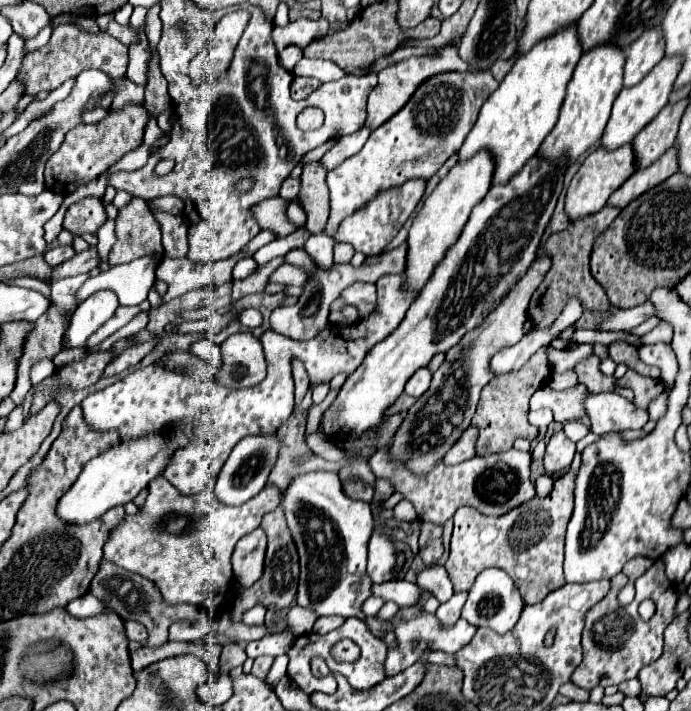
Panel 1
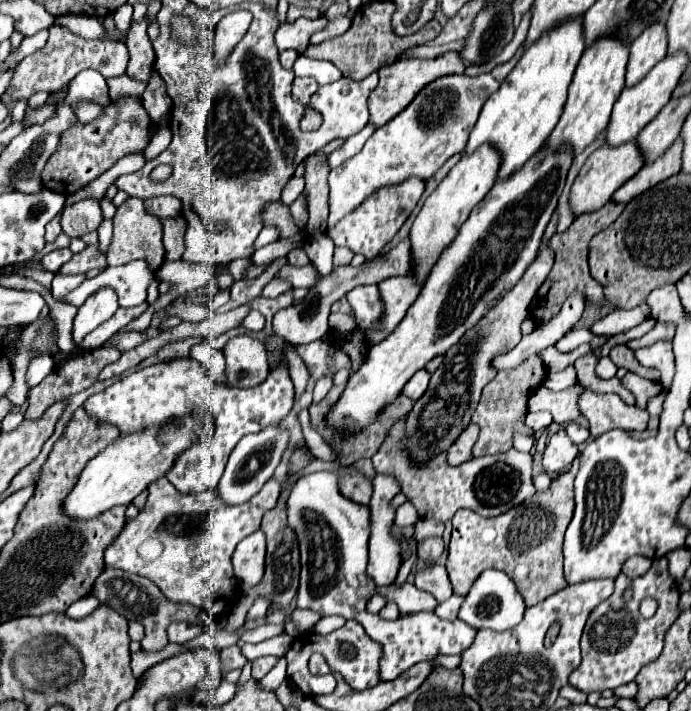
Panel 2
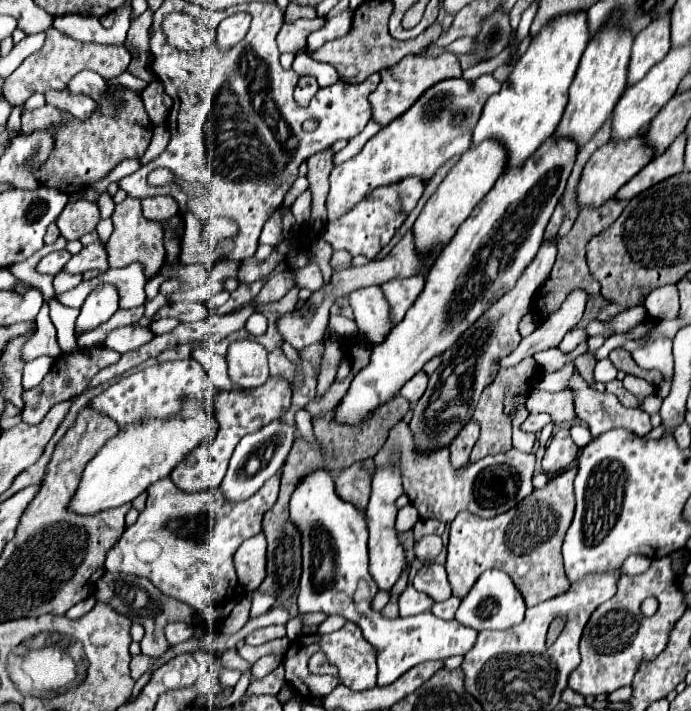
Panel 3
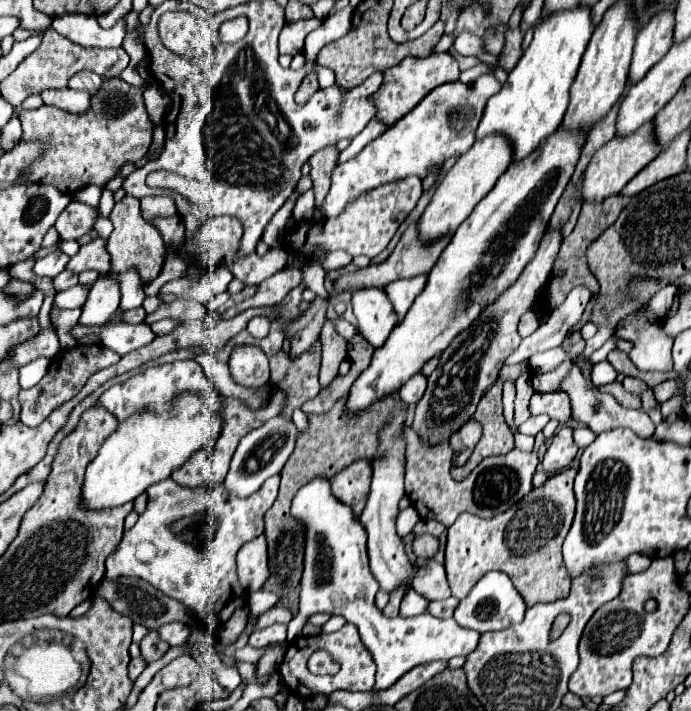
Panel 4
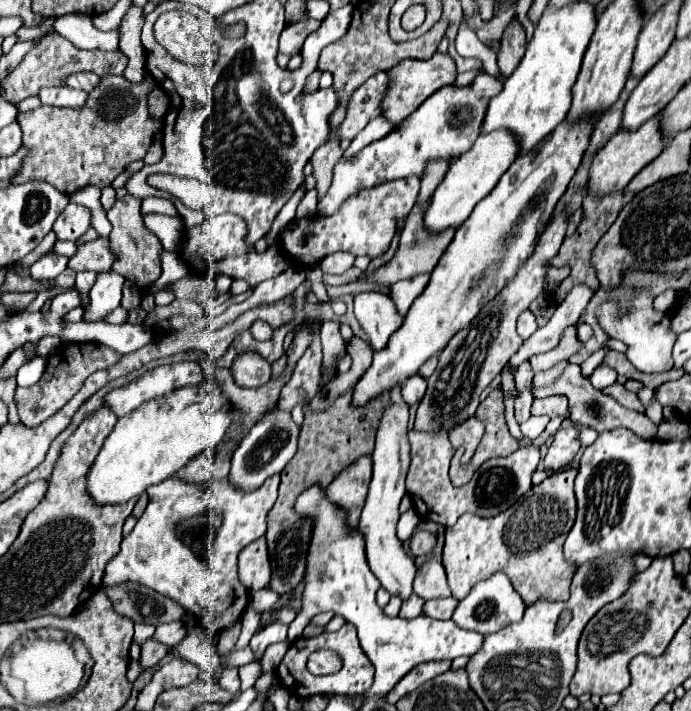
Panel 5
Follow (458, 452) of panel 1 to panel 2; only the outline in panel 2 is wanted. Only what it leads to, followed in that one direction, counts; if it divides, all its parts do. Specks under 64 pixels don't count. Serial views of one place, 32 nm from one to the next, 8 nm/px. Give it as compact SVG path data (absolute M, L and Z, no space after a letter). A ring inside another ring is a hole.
M474 422L468 424L468 428L462 430L462 434L458 436L456 444L450 446L448 450L448 464L452 466L460 466L464 462L468 462L472 458L472 446L478 440L478 426Z

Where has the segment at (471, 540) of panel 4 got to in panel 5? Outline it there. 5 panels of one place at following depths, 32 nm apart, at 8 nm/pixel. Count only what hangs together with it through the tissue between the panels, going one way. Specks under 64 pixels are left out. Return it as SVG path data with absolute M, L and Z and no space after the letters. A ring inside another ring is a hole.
M576 468L554 472L498 516L480 518L476 514L464 514L448 528L442 564L448 574L452 596L462 600L476 582L482 582L496 572L504 572L524 604L532 604L540 596L562 602L568 600L568 588L576 568L566 562L562 546L576 518L574 478Z

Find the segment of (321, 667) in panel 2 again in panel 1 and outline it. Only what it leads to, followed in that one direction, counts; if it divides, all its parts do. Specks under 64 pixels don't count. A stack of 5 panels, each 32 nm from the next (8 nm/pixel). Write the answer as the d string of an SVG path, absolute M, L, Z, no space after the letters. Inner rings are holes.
M315 656L311 660L311 670L316 677L323 677L331 674L330 668L328 668L326 662L324 662L324 658L319 656ZM318 674L320 674L320 676Z

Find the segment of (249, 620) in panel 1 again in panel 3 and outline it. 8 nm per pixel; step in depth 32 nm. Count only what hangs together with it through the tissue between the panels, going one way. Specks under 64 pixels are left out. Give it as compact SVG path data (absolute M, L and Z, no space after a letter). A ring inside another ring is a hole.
M255 592L252 597L252 606L250 609L250 618L257 618L262 616L264 612L268 612L276 602L276 596L270 594L262 594L262 592ZM258 608L258 610L256 610Z

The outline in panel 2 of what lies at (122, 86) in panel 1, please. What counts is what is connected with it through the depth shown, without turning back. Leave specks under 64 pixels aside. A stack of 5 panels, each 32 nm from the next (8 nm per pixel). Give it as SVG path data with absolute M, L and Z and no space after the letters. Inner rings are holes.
M122 74L120 78L108 80L108 88L110 88L110 92L118 94L118 98L120 96L136 96L136 98L140 98L144 88L146 88L146 82L140 82L140 80L130 78L128 74Z

